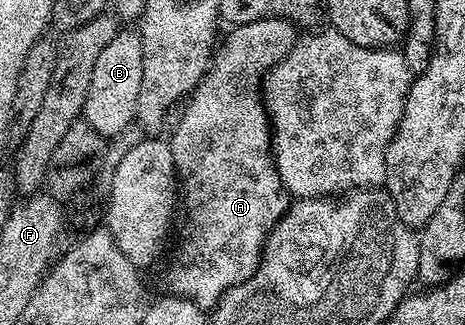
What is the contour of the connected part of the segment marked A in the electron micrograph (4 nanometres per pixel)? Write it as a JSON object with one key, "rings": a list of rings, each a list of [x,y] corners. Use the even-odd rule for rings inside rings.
{"rings":[[[259,19],[249,23],[237,23],[229,31],[232,32],[225,37],[224,44],[222,44],[223,39],[219,44],[218,50],[211,60],[208,72],[204,74],[203,81],[187,97],[186,105],[188,105],[188,108],[181,113],[180,120],[177,121],[176,128],[172,131],[172,139],[170,138],[172,160],[176,166],[176,178],[178,180],[178,195],[182,200],[182,211],[184,207],[184,228],[181,229],[180,240],[177,241],[176,248],[172,251],[172,260],[169,261],[168,268],[164,271],[164,283],[172,290],[169,292],[173,296],[189,299],[191,303],[196,303],[199,307],[205,309],[215,307],[224,298],[229,287],[244,283],[260,268],[260,261],[264,253],[264,245],[268,238],[269,230],[288,212],[290,206],[288,190],[284,187],[282,177],[278,177],[278,169],[273,159],[272,124],[268,118],[268,111],[264,107],[262,80],[271,67],[278,65],[278,61],[282,61],[282,57],[286,57],[286,53],[290,53],[290,49],[295,45],[298,38],[297,24],[291,23],[288,19]]]}

